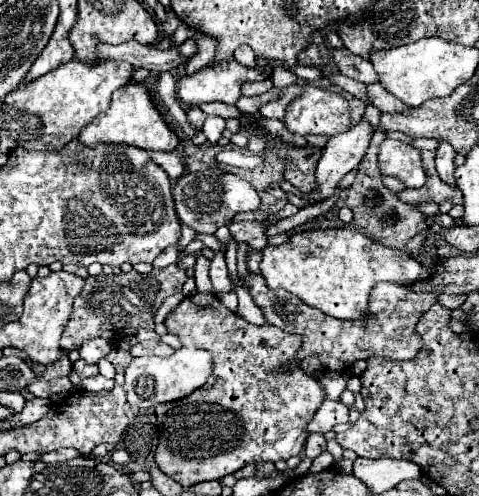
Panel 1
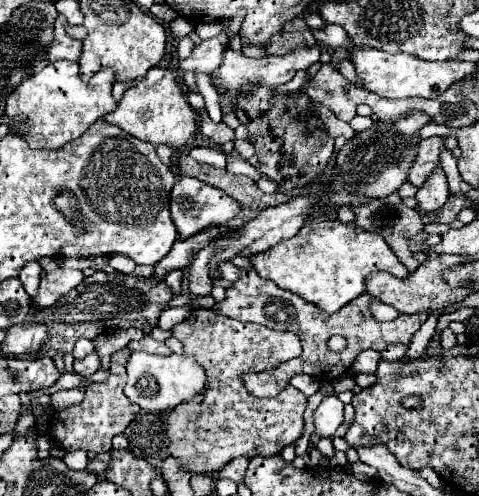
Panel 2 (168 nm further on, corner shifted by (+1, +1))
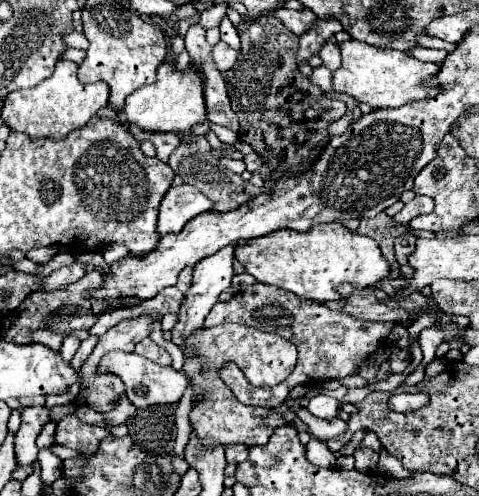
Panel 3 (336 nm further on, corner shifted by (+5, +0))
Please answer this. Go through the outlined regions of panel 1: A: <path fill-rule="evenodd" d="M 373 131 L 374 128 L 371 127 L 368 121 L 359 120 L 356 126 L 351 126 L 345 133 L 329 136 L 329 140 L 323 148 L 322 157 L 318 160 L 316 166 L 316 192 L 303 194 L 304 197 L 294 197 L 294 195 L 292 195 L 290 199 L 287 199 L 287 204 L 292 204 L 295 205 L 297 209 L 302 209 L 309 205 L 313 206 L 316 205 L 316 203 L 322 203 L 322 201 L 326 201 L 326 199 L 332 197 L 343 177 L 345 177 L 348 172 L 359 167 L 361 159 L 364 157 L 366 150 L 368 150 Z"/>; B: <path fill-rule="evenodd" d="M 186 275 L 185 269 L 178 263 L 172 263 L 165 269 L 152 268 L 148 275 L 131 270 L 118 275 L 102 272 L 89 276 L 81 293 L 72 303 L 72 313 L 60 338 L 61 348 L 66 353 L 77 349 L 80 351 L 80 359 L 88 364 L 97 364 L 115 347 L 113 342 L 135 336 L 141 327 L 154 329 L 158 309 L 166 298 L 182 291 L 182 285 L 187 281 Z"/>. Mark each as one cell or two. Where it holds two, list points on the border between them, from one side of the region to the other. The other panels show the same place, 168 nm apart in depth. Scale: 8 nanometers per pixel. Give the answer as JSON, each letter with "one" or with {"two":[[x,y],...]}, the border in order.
{"A":"one","B":{"two":[[112,342],[103,337],[90,338],[81,344],[79,350]]}}

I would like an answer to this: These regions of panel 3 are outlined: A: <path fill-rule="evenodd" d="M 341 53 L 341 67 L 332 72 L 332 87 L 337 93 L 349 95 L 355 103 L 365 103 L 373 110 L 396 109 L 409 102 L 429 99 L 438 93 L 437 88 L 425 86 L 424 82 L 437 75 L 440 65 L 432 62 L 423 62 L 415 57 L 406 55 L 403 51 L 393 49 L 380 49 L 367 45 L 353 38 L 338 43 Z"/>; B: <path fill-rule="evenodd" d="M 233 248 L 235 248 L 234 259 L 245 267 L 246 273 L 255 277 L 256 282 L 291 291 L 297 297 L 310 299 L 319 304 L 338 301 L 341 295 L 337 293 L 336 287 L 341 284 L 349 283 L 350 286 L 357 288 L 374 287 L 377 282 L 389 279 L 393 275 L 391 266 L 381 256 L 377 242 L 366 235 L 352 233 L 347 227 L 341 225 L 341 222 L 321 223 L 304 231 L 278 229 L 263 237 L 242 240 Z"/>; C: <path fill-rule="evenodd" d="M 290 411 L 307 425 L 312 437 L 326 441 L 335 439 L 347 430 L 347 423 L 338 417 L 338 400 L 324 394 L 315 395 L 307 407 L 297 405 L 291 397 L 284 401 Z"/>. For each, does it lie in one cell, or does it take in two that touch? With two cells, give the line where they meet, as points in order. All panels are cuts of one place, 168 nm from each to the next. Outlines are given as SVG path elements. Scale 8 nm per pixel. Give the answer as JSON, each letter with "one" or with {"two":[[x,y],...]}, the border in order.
{"A":"one","B":"one","C":{"two":[[306,409],[321,418],[337,417]]}}

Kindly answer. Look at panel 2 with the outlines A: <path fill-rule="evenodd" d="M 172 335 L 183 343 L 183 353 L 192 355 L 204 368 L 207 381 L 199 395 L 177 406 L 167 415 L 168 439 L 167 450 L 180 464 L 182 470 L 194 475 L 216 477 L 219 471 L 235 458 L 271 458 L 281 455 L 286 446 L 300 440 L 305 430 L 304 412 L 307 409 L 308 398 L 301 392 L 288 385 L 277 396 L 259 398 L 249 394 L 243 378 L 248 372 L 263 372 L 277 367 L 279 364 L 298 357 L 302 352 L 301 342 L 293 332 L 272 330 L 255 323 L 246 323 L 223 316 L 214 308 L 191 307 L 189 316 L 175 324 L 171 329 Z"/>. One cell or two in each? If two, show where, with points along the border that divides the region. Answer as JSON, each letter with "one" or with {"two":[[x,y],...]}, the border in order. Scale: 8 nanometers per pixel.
{"A":"one"}

